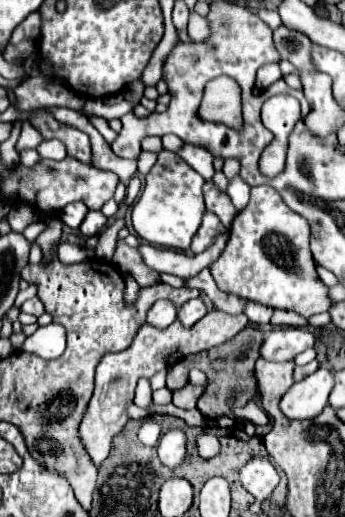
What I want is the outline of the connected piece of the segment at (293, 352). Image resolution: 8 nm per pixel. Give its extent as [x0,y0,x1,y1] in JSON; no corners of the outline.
[261,326,315,362]

